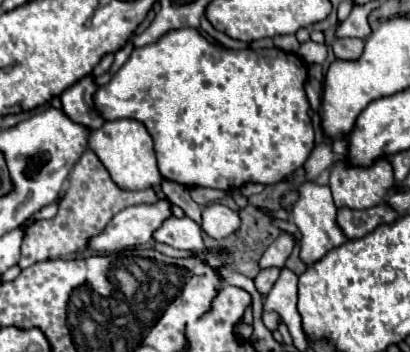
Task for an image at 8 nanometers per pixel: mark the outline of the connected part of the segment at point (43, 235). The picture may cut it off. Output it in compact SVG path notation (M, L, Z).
M90 149L80 157L80 161L74 165L72 173L70 173L70 187L60 203L58 215L54 219L48 221L36 221L32 225L28 225L28 237L26 237L26 229L24 229L24 241L22 241L22 255L18 261L20 269L26 269L38 261L46 261L52 259L72 259L76 255L88 252L88 239L96 237L96 233L100 233L100 229L104 229L104 225L108 225L108 221L112 221L112 217L116 213L120 213L122 209L130 207L130 205L138 205L138 203L154 203L158 201L154 189L142 189L142 191L128 191L118 187L108 169L104 169L102 161L96 157L96 153L92 153Z

